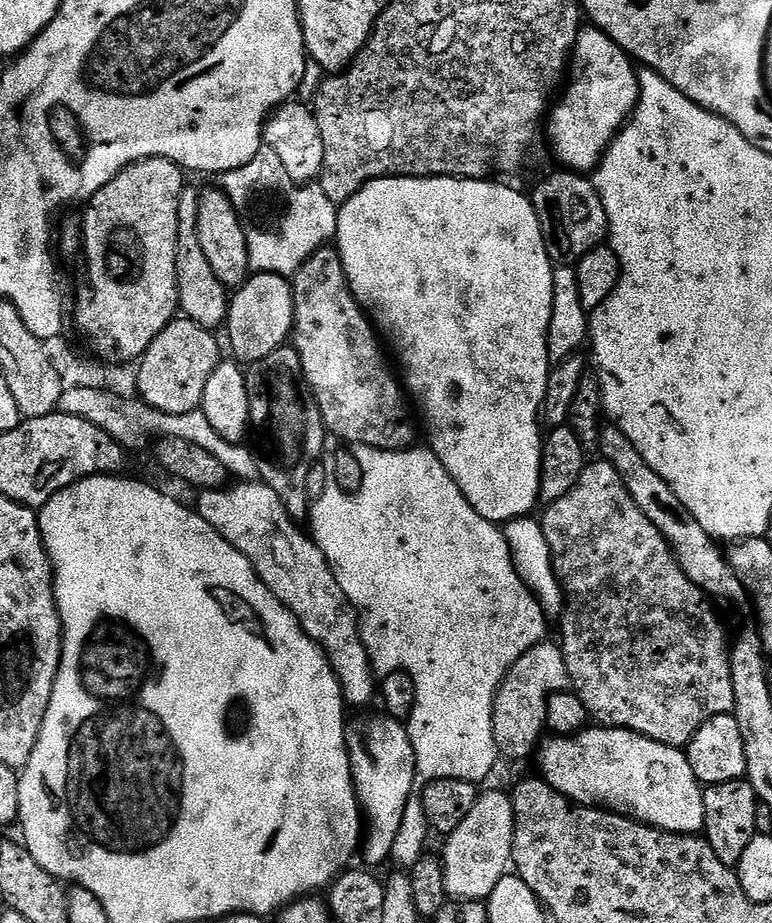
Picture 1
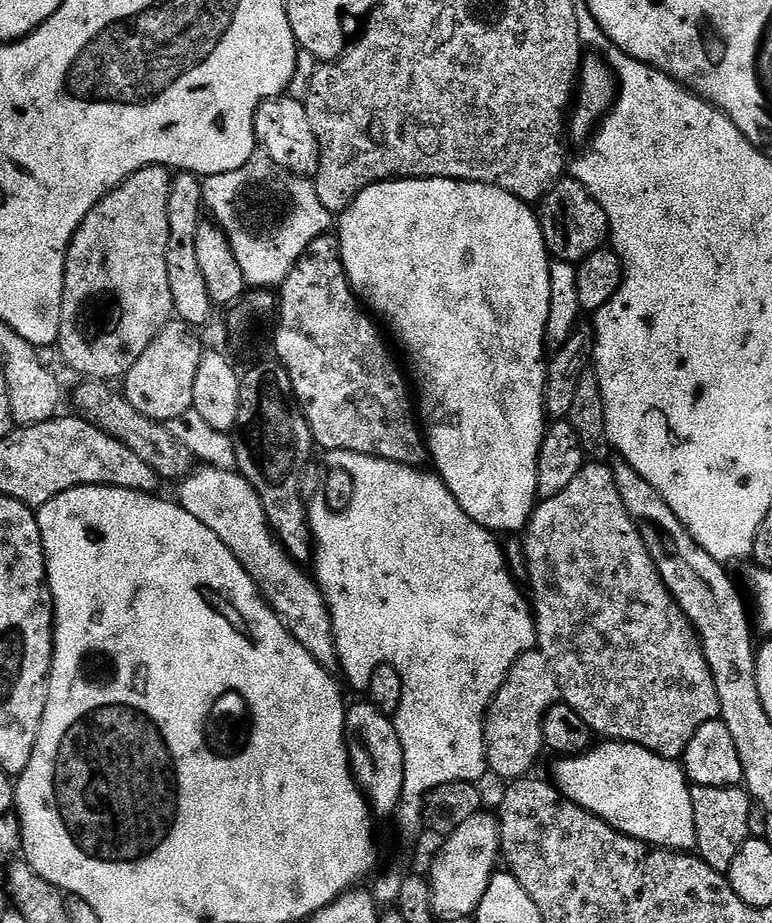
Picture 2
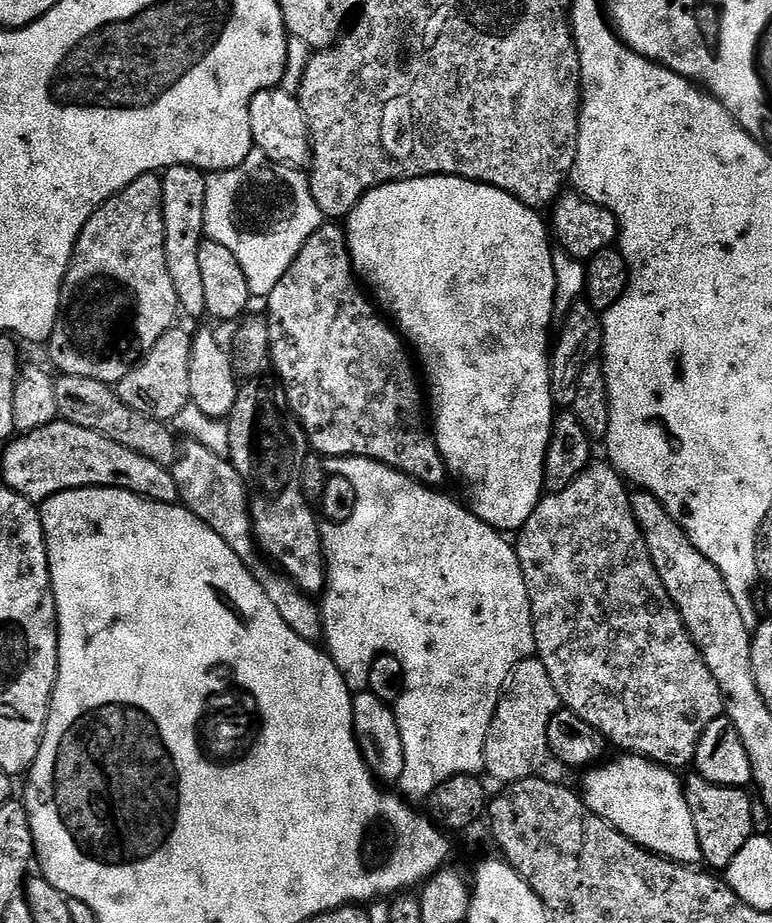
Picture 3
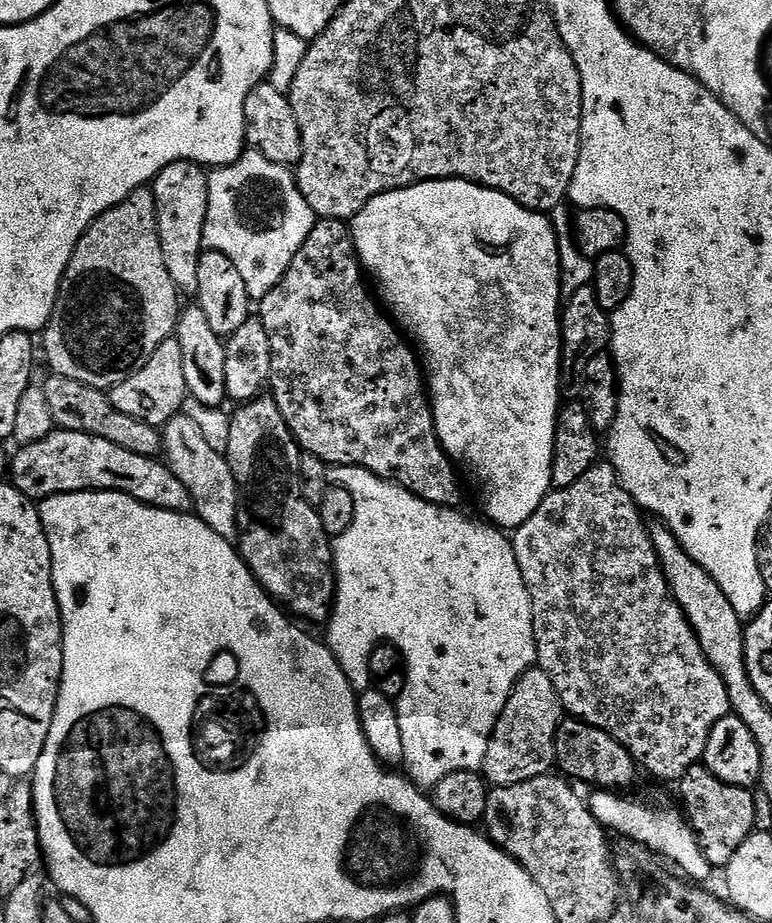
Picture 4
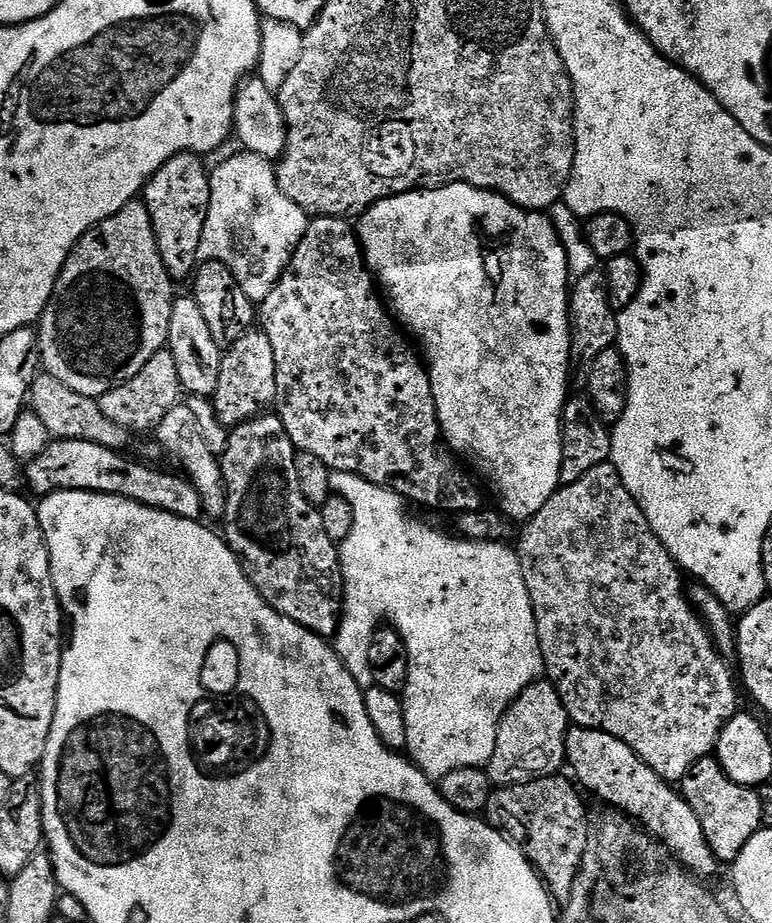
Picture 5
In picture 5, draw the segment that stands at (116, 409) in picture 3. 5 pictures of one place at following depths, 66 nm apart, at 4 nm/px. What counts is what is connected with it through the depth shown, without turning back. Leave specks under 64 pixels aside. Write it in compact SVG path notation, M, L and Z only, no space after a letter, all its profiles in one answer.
M38 374L34 378L28 392L28 404L30 411L42 418L42 426L46 426L57 440L85 440L117 450L127 449L127 444L134 440L133 433L127 428L118 426L118 422L110 422L110 418L102 414L97 397L78 394L78 390L70 390L70 386L58 382L58 378L53 376Z

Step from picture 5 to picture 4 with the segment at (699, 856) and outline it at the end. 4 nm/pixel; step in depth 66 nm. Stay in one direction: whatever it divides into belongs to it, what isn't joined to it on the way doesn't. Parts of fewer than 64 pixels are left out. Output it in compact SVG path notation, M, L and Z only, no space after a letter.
M575 718L561 719L558 726L555 767L569 781L581 780L584 784L593 784L591 787L596 790L628 790L638 773L631 752L627 752L614 737Z

